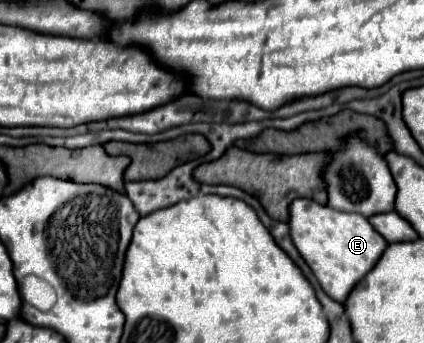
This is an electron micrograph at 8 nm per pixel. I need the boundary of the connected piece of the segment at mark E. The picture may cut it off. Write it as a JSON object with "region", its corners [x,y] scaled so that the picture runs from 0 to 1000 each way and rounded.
{"region":[[[698,580],[684,598],[684,679],[708,743],[722,755],[774,866],[797,883],[821,872],[835,831],[858,813],[901,749],[915,703],[877,668],[873,644],[849,621],[816,621],[750,598],[736,580]]]}

